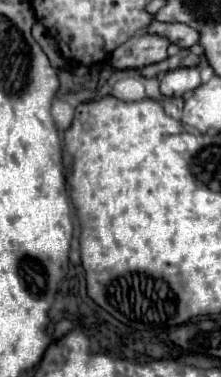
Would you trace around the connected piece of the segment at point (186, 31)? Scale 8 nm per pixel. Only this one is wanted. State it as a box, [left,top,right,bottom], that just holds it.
[146,18,198,48]

